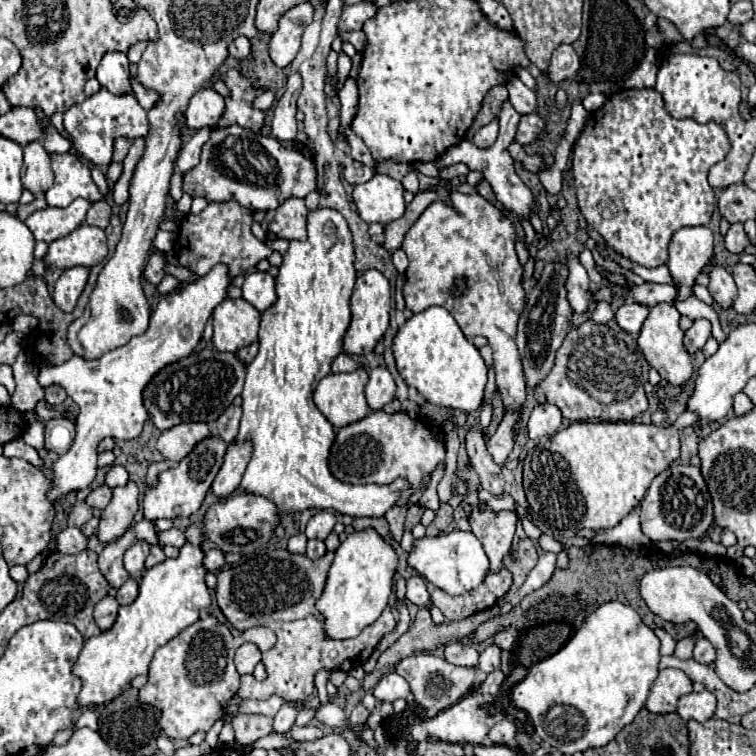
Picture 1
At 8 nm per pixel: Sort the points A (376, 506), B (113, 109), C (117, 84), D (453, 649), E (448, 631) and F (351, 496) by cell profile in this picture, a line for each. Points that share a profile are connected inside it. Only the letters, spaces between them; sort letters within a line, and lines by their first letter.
A F
B
C
D
E

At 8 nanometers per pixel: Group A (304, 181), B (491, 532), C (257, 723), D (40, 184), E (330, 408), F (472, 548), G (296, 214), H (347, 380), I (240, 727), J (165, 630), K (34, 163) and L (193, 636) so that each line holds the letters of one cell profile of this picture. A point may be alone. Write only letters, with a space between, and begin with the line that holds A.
A
B
C I
D K
E H
F
G
J
L

